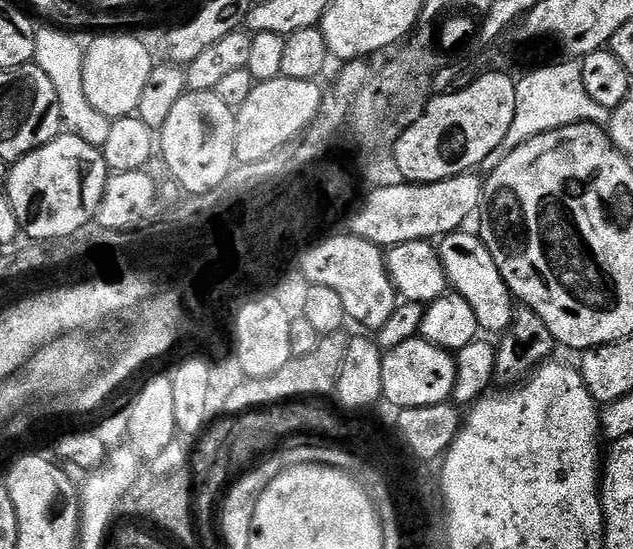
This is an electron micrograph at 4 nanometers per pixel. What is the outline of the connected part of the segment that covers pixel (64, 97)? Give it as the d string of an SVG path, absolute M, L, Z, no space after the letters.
M46 26L50 28L39 27L34 33L34 62L40 67L49 78L52 84L56 86L58 101L60 102L62 125L63 129L71 136L82 138L87 144L92 145L94 148L101 149L106 144L109 136L113 121L111 117L100 114L88 102L87 95L84 94L83 88L83 58L85 51L83 47L77 44L76 41L70 37L52 29L55 27Z

